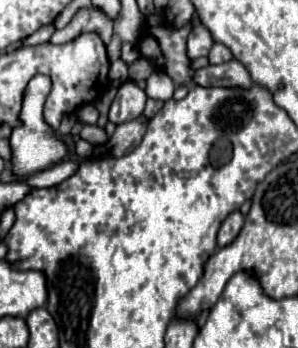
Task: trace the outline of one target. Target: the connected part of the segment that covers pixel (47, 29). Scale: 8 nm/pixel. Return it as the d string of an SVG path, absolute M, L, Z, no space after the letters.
M54 24L41 27L37 32L33 33L22 44L23 47L34 46L50 40L55 32Z

